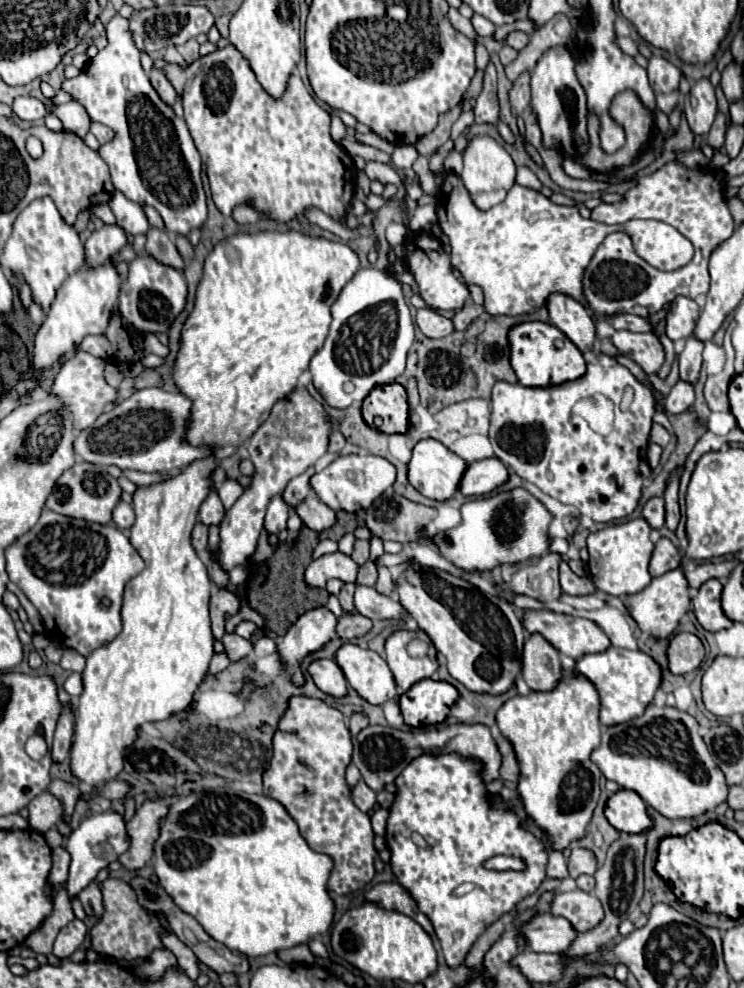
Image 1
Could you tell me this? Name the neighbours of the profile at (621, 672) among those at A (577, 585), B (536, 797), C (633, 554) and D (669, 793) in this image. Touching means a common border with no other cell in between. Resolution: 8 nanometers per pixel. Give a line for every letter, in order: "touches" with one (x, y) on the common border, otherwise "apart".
A: apart
B: touches (597, 693)
C: apart
D: touches (629, 720)

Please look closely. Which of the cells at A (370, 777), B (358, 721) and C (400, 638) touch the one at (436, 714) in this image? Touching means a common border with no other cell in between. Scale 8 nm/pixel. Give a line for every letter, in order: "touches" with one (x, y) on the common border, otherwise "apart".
A: touches (425, 727)
B: apart
C: touches (416, 683)

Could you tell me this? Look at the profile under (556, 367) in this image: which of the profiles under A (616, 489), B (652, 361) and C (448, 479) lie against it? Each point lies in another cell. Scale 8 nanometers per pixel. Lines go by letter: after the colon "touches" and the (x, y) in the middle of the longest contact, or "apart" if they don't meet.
A: touches (556, 383)
B: apart
C: apart

